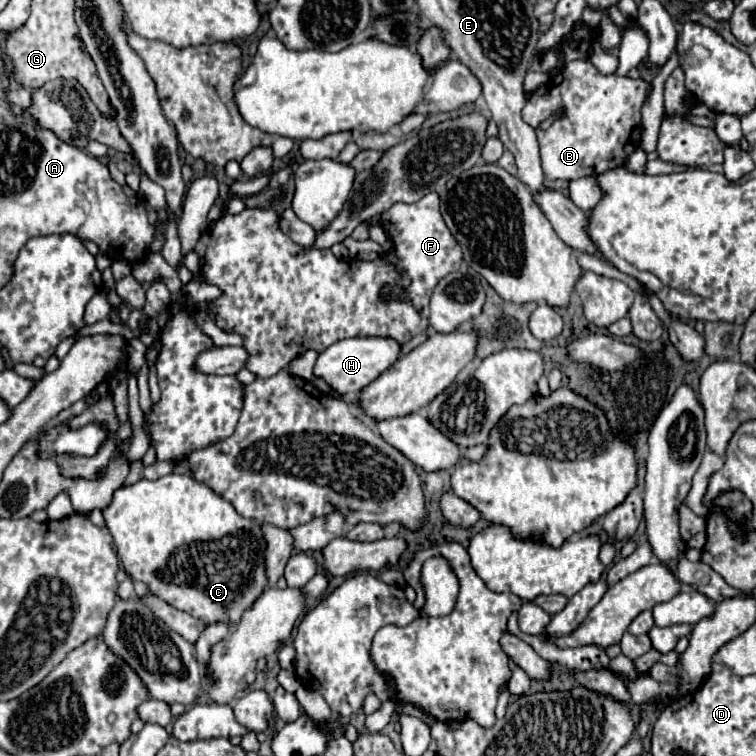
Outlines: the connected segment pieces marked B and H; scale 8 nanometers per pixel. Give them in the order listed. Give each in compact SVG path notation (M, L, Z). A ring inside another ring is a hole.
M584 59L568 63L558 75L550 77L546 85L532 91L522 109L522 119L538 133L546 179L572 181L622 167L626 157L640 145L640 107L646 101L648 89L650 85L644 79L600 75L596 67ZM558 107L564 107L566 115L546 131L538 129Z
M352 337L338 341L324 349L314 365L314 375L324 377L326 383L340 395L358 395L362 387L372 383L400 357L400 343L390 337Z

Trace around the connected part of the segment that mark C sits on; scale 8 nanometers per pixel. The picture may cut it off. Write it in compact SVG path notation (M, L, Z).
M170 473L154 481L140 479L130 487L120 487L102 513L126 573L134 581L142 581L150 593L158 595L172 607L202 619L206 625L238 625L244 611L250 609L268 587L268 577L264 573L266 545L262 525L254 519L240 517L230 501L222 499L208 485L190 475Z

